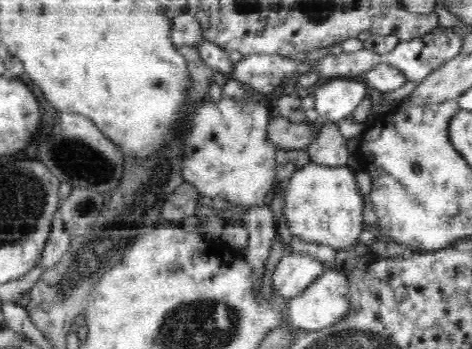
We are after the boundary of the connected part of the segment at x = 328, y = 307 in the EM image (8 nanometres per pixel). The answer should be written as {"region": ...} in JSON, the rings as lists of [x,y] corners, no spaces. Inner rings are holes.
{"region":[[[335,270],[324,272],[303,291],[290,300],[288,322],[296,330],[312,332],[331,327],[349,310],[349,284],[347,276]]]}

